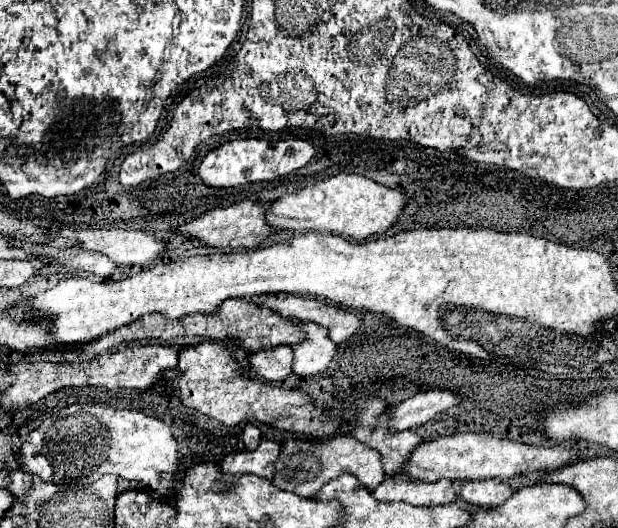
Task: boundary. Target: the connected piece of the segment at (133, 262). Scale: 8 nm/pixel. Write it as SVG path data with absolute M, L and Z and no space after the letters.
M59 228L59 230L49 230L49 238L67 238L67 240L77 242L77 230L83 230L79 234L81 236L81 250L91 250L91 252L105 254L117 266L149 266L149 264L155 262L155 258L169 244L169 242L165 242L165 240L153 236L153 234L141 232L141 230L117 230L117 228L109 228L109 230L97 230L97 228Z

